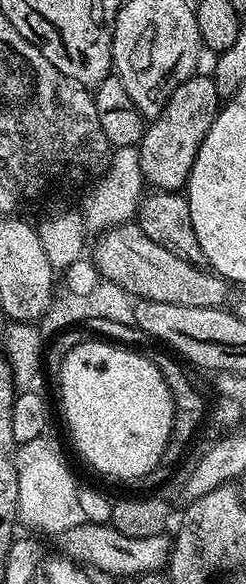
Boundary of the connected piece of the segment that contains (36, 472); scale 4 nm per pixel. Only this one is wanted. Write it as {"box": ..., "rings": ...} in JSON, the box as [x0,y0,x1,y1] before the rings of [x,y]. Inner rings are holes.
{"box":[18,437,83,536],"rings":[[[47,437],[19,443],[18,460],[18,518],[21,523],[46,530],[53,536],[83,525],[82,508],[78,505],[78,482],[72,479],[64,458],[48,443]]]}

